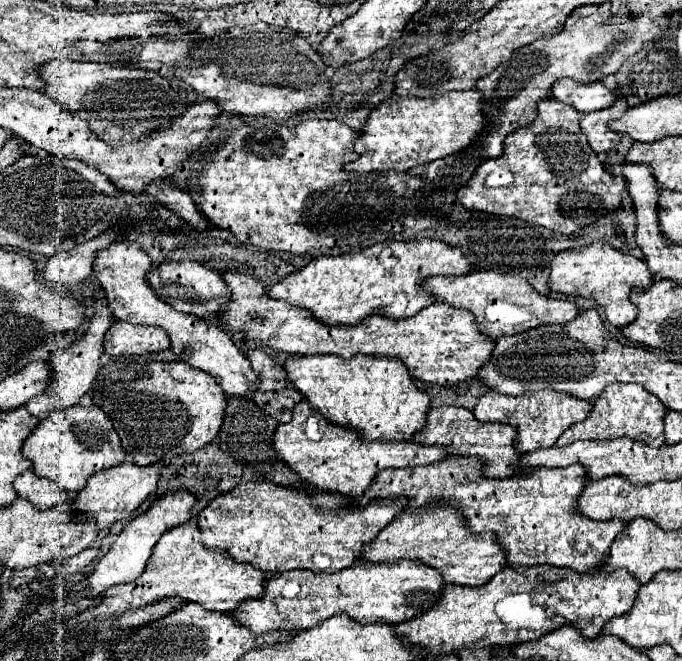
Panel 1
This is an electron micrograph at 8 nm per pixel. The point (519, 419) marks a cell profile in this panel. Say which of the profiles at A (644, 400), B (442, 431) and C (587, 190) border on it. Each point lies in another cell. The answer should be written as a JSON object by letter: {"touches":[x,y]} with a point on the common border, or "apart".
{"A":{"touches":[574,423]},"B":{"touches":[501,423]},"C":"apart"}

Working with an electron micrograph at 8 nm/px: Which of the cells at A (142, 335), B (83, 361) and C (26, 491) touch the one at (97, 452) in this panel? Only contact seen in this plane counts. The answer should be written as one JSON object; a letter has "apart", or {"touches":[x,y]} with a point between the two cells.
{"A":"apart","B":{"touches":[60,410]},"C":{"touches":[51,480]}}

